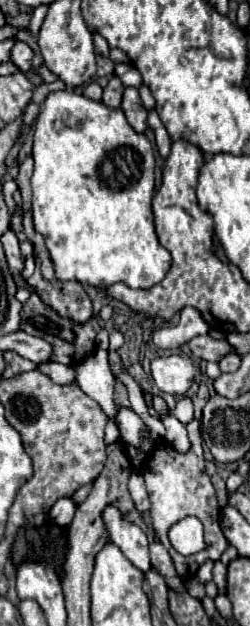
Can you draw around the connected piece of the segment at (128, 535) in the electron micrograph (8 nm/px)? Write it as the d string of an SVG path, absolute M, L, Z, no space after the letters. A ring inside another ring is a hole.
M106 507L104 521L112 543L120 547L124 557L142 573L150 571L150 549L146 533L138 525L128 523L114 507Z

